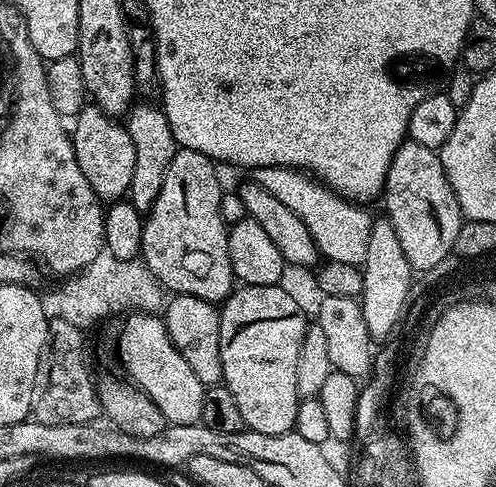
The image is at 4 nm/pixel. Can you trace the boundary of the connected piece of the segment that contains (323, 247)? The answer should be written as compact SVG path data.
M259 167L250 171L250 179L257 182L262 189L268 190L273 198L278 198L305 222L310 236L317 245L320 255L328 261L339 261L362 265L365 250L368 249L369 234L373 223L370 217L354 201L344 199L322 181L315 179L296 168Z

